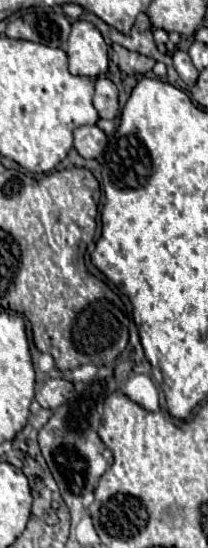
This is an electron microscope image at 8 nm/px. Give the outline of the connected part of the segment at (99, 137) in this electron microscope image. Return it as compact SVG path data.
M83 125L73 133L75 149L85 159L95 159L107 145L105 133L97 125Z

